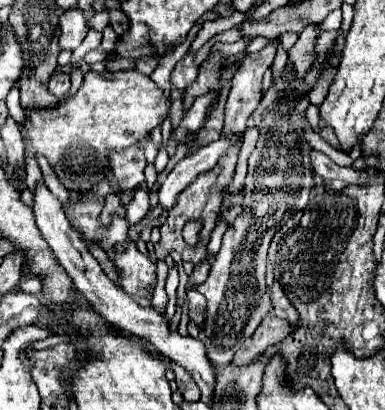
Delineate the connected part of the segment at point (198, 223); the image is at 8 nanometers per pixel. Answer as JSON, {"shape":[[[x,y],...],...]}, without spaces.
{"shape":[[[190,220],[184,226],[184,242],[194,246],[198,242],[198,232],[202,230],[202,220]]]}

